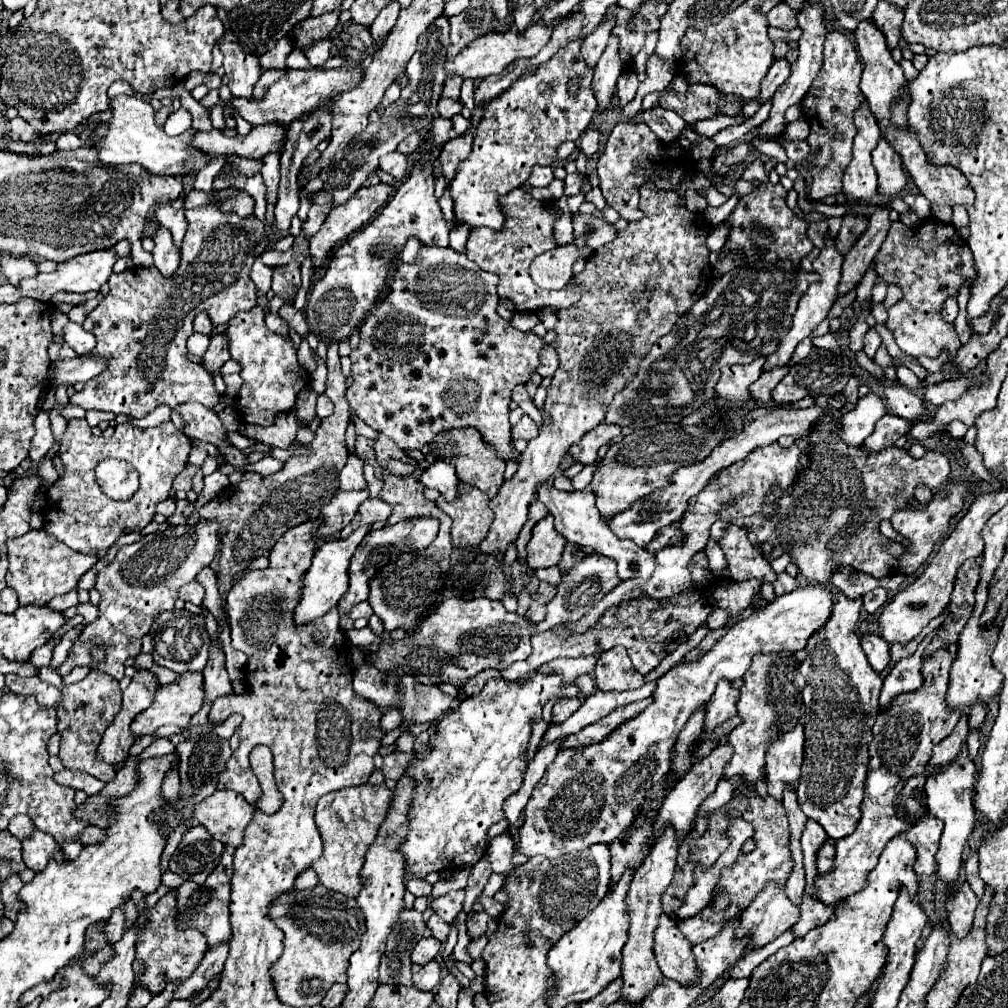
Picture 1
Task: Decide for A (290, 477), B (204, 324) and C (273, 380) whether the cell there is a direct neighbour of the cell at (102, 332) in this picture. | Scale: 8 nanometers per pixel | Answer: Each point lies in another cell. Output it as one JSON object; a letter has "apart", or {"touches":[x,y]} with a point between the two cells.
{"A":"apart","B":{"touches":[195,318]},"C":{"touches":[240,311]}}

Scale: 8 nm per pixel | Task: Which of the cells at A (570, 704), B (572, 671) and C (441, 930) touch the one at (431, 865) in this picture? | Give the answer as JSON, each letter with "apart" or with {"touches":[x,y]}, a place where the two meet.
{"A":{"touches":[570,697]},"B":{"touches":[557,675]},"C":"apart"}

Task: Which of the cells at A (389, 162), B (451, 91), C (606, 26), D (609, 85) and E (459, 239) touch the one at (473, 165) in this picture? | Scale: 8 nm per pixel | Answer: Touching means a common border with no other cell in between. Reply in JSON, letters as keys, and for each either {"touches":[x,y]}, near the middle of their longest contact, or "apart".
{"A":"apart","B":"apart","C":{"touches":[583,56]},"D":{"touches":[593,88]},"E":{"touches":[465,223]}}

